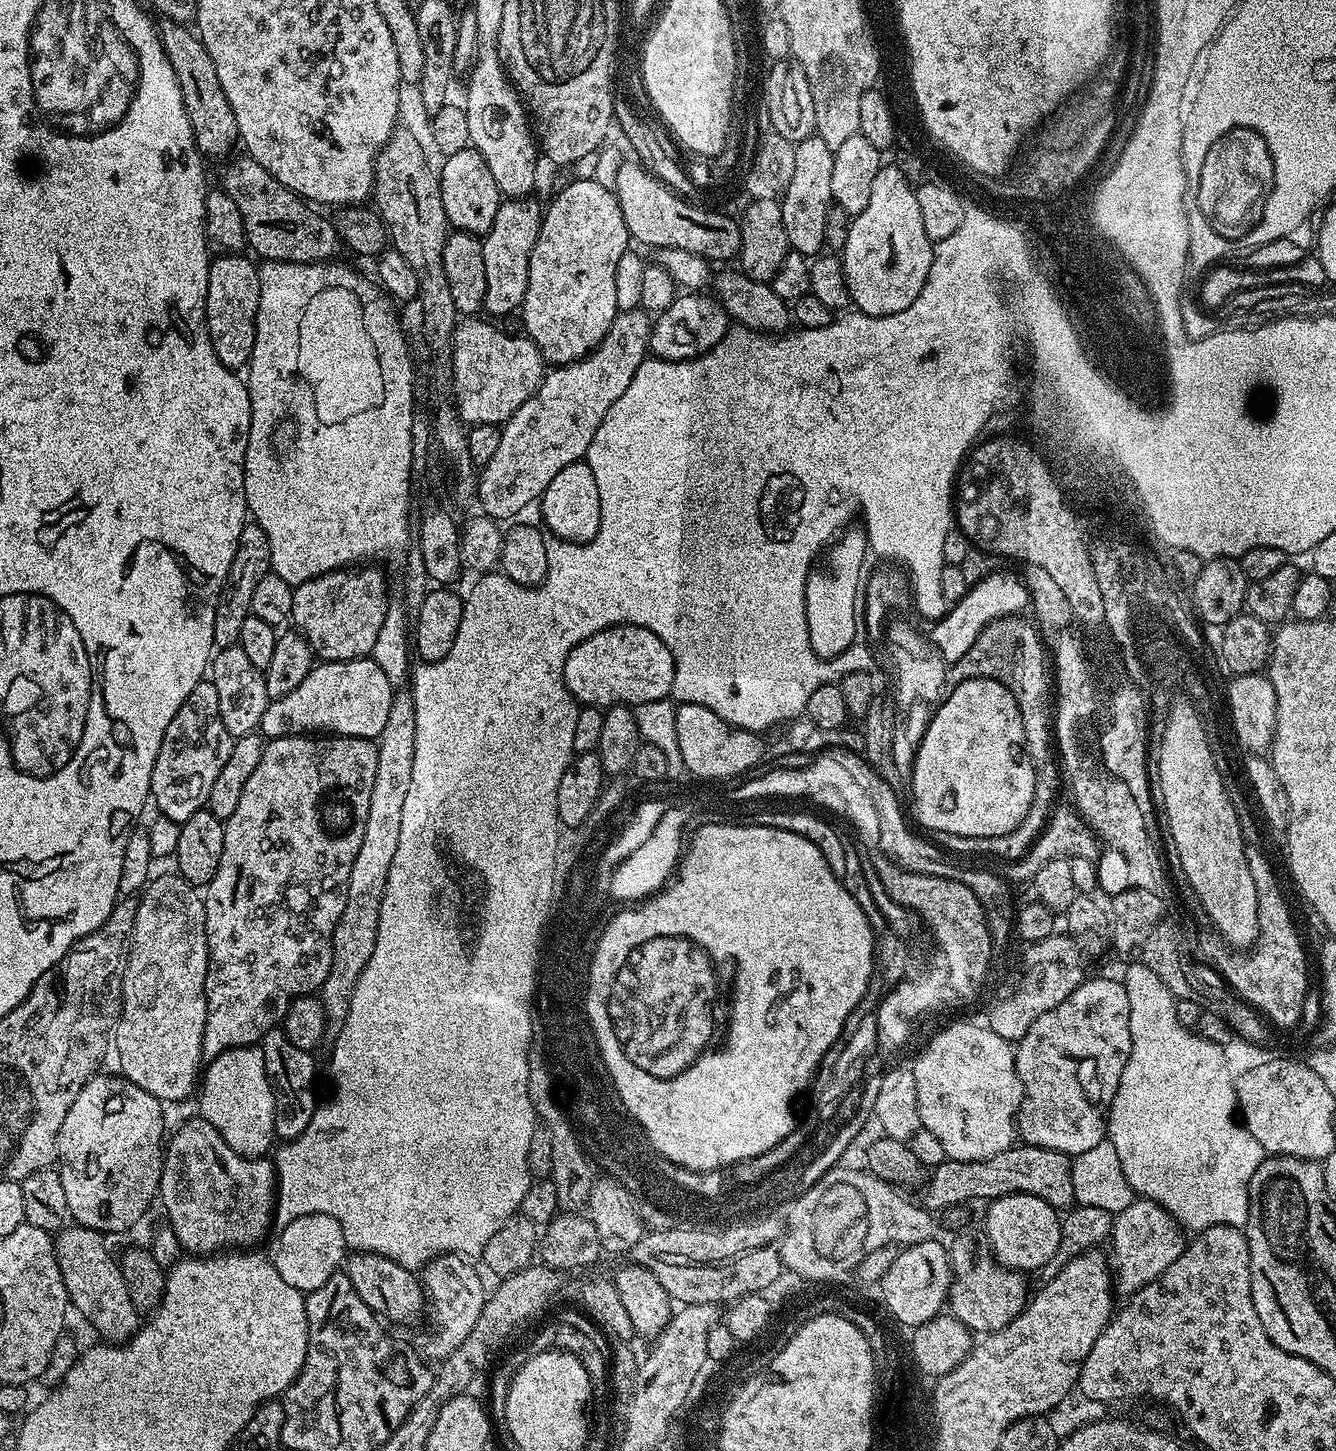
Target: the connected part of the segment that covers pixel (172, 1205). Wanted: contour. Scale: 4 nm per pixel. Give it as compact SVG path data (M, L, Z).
M202 1118L188 1120L176 1133L171 1133L164 1154L164 1169L160 1179L159 1203L164 1203L167 1223L174 1230L181 1249L194 1256L211 1256L225 1250L248 1250L271 1229L276 1207L276 1166L268 1158L239 1156Z

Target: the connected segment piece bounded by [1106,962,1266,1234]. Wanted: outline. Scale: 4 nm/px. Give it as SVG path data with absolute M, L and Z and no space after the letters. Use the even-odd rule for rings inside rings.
M1139 962L1129 964L1132 965L1125 970L1124 976L1122 975L1122 983L1126 990L1126 998L1130 998L1130 1042L1132 1045L1130 1046L1130 1058L1120 1075L1118 1090L1114 1094L1112 1104L1108 1107L1106 1139L1114 1144L1115 1153L1118 1154L1118 1159L1122 1164L1122 1173L1126 1176L1126 1182L1129 1183L1135 1195L1160 1204L1172 1215L1173 1220L1180 1225L1185 1233L1204 1232L1210 1226L1218 1226L1219 1224L1243 1229L1248 1220L1250 1178L1254 1178L1254 1170L1258 1170L1258 1166L1266 1158L1266 1153L1264 1147L1258 1142L1258 1138L1254 1138L1254 1134L1250 1134L1250 1130L1245 1128L1238 1119L1236 1081L1234 1071L1232 1072L1227 1058L1224 1057L1225 1049L1212 1041L1201 1042L1201 1040L1195 1040L1192 1036L1188 1036L1186 1032L1181 1032L1181 1028L1176 1022L1176 1016L1173 1016L1172 1004L1176 998L1170 997L1165 991L1166 982L1162 982L1162 978L1158 978L1158 974L1154 974L1154 970L1150 970L1150 966Z

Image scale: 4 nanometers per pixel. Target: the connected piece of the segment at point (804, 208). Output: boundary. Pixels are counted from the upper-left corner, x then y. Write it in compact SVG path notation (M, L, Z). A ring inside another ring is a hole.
M815 134L807 136L795 147L793 177L782 195L786 206L780 206L782 223L786 225L789 249L812 258L823 249L820 247L828 232L828 208L833 207L830 173L834 171L834 149L826 146L826 142L822 142L822 138Z

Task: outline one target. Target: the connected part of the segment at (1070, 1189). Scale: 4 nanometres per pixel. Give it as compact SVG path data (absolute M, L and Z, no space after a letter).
M1020 1142L1002 1150L1002 1154L994 1154L994 1158L985 1160L946 1158L938 1167L931 1169L918 1200L925 1208L937 1210L936 1208L952 1208L955 1204L966 1203L967 1200L991 1202L1000 1196L1021 1192L1034 1194L1034 1198L1042 1198L1051 1208L1067 1210L1076 1204L1071 1170L1072 1160L1065 1152L1055 1152Z

